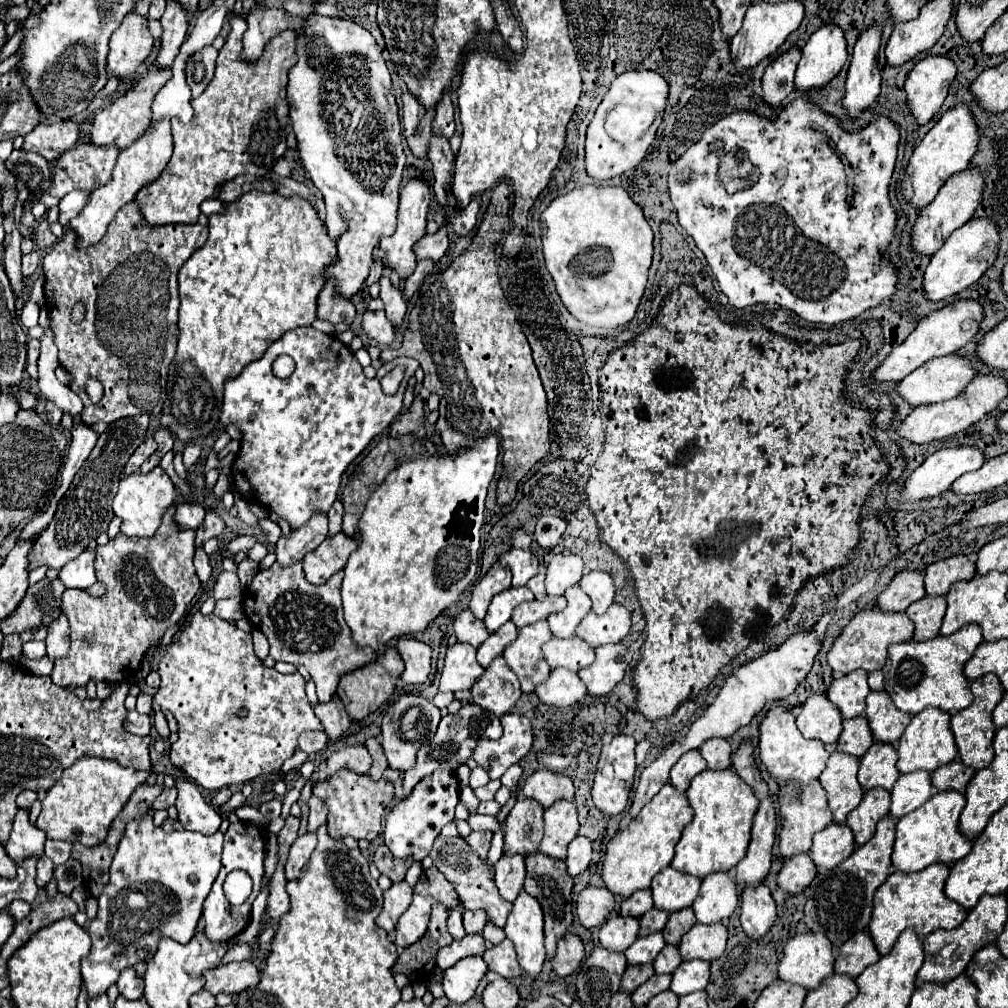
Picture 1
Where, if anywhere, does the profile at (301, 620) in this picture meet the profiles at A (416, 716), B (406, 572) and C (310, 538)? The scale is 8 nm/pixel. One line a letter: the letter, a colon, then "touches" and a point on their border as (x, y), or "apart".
A: apart
B: touches (346, 621)
C: touches (287, 565)

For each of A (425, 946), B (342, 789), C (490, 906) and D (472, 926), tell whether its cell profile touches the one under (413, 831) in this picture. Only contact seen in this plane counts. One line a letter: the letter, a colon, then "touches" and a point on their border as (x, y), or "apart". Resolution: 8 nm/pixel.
A: apart
B: touches (382, 821)
C: touches (432, 844)
D: apart

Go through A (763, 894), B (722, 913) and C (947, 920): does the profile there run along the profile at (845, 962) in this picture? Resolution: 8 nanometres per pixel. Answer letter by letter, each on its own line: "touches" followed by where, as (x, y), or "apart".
A: apart
B: apart
C: touches (873, 943)

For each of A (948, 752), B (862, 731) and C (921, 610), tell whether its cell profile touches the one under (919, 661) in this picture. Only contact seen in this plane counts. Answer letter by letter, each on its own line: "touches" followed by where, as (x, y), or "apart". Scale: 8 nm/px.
A: touches (933, 707)
B: apart
C: touches (926, 639)

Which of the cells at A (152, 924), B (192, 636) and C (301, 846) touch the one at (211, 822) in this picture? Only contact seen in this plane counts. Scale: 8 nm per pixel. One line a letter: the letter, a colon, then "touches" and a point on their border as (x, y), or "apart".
A: touches (200, 832)
B: touches (182, 771)
C: apart

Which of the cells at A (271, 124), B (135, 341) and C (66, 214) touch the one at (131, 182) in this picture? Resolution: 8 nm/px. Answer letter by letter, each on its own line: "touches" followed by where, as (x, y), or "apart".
A: touches (166, 163)
B: touches (104, 233)
C: touches (81, 210)

